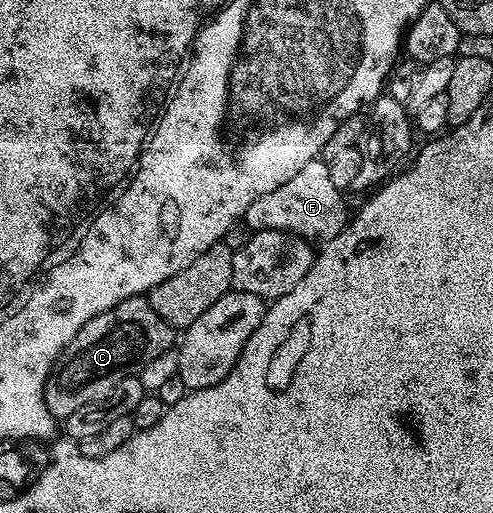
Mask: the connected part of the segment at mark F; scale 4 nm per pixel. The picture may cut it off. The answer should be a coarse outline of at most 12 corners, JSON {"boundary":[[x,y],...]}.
{"boundary":[[323,158],[262,193],[243,222],[329,243],[348,222]]}

